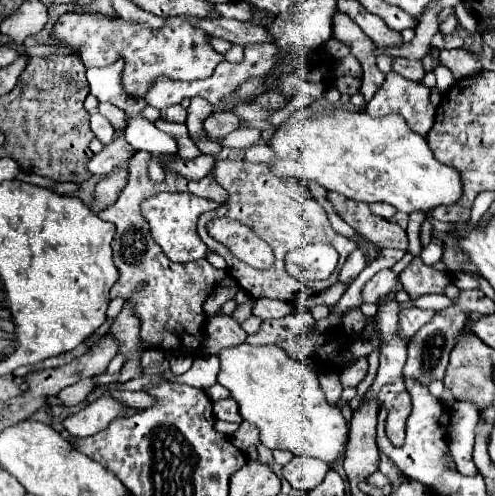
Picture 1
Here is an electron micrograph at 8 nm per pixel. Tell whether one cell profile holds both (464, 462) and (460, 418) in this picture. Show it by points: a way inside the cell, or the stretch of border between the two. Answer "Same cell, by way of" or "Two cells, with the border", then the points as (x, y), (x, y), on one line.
Same cell, by way of (460, 462)

